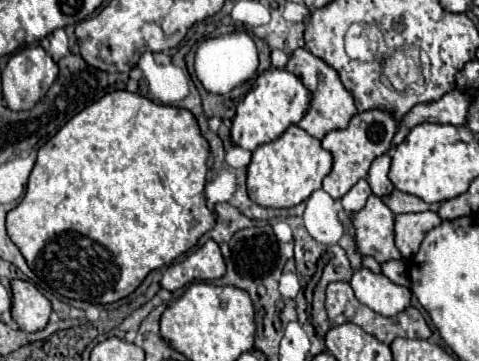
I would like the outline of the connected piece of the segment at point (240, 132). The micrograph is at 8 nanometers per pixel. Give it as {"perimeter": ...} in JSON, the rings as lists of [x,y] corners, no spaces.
{"perimeter":[[[274,68],[258,74],[258,78],[252,82],[250,92],[236,106],[236,116],[232,118],[230,128],[232,142],[244,150],[254,152],[258,146],[276,140],[288,126],[298,124],[302,120],[308,100],[310,100],[308,90],[302,86],[298,76]]]}

